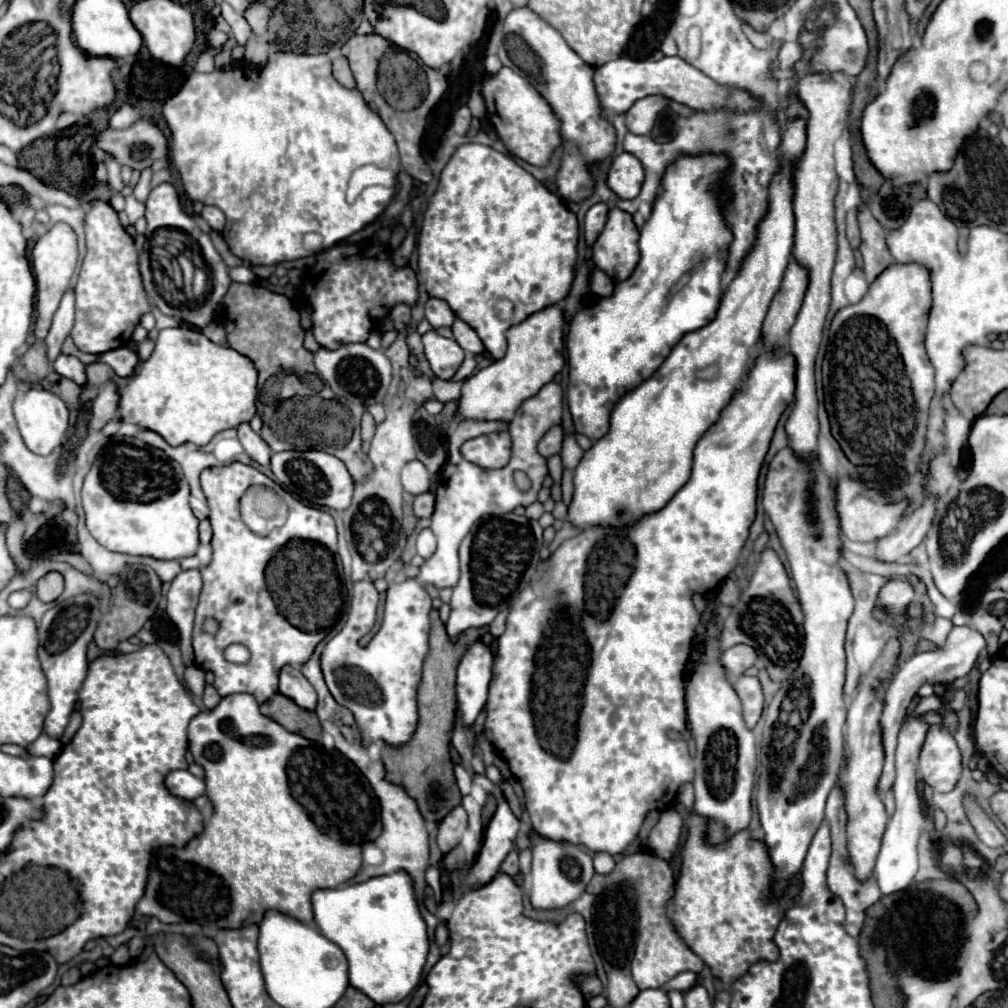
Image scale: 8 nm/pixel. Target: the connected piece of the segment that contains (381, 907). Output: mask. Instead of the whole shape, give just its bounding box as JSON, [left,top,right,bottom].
[312,871,428,1005]

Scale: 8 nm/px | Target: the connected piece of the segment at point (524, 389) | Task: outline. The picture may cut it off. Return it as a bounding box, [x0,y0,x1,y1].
[456,307,564,421]

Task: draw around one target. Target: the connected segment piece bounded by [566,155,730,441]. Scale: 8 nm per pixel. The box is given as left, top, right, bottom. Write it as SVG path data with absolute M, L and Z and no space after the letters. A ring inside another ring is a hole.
M702 155L702 157L680 157L672 167L668 167L668 171L666 171L666 175L664 175L664 179L662 179L662 193L656 197L656 201L654 201L654 207L652 207L652 215L650 215L650 219L644 223L644 227L642 227L642 231L640 231L640 263L636 265L636 269L634 269L634 273L626 279L626 281L620 281L620 283L616 283L614 285L614 293L610 295L610 297L600 297L596 303L592 303L592 305L584 305L574 317L572 317L572 321L570 321L570 329L568 329L568 335L566 335L566 347L568 347L568 369L570 369L570 379L568 379L568 407L570 407L570 413L572 413L572 421L574 421L574 431L576 433L582 433L582 435L586 435L588 439L592 439L592 441L596 441L596 439L600 439L602 435L606 435L606 431L608 431L608 419L610 419L610 411L612 411L612 407L614 407L614 403L620 399L620 395L624 393L624 391L630 391L630 387L638 387L638 383L642 383L642 379L648 379L660 365L662 365L662 359L666 359L666 355L670 353L670 347L674 347L674 343L678 343L678 339L682 339L682 335L686 335L686 333L690 333L690 331L696 331L696 329L700 329L700 327L704 327L706 323L710 323L710 319L714 319L714 311L718 309L718 303L720 303L720 297L722 297L722 291L720 291L720 279L722 279L722 273L724 273L724 269L726 269L726 257L728 257L728 245L730 245L730 231L728 231L728 227L724 225L724 219L722 219L722 215L720 215L720 209L718 209L718 197L716 197L716 191L714 191L714 187L716 187L716 181L718 181L718 177L724 173L728 169L728 159L726 157L718 157L718 155ZM678 281L682 281L682 285L680 285L680 289L674 293L674 297L672 299L668 299L668 293L670 293L670 289L678 283Z

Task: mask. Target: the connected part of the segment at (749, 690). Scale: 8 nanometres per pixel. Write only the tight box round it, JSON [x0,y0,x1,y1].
[734,675,764,729]

